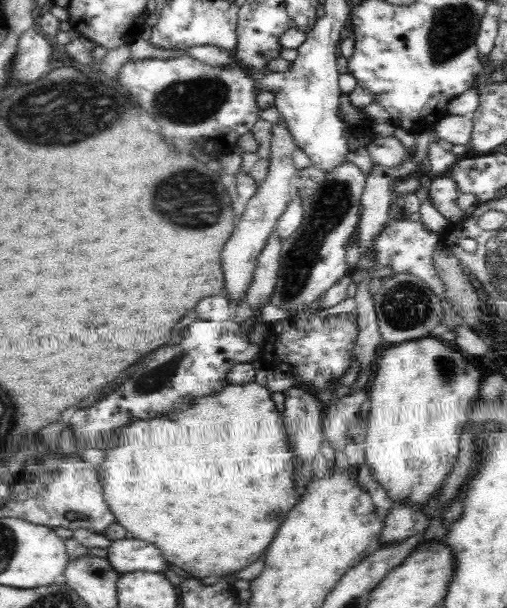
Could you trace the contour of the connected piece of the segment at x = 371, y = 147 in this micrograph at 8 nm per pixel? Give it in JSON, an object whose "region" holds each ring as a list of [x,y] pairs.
{"region":[[[394,135],[376,137],[366,145],[372,162],[382,168],[395,168],[408,160],[406,149]]]}

